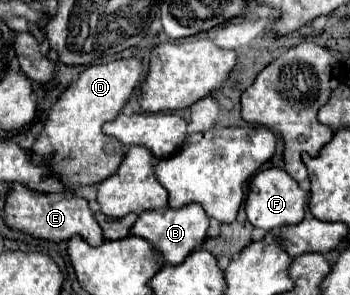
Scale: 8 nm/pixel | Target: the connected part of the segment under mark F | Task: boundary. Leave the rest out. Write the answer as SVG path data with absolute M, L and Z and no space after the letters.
M269 168L261 170L249 184L247 200L245 200L245 212L249 222L255 228L261 230L273 230L287 224L299 224L303 220L303 214L309 206L309 192L305 192L285 170L281 168Z

